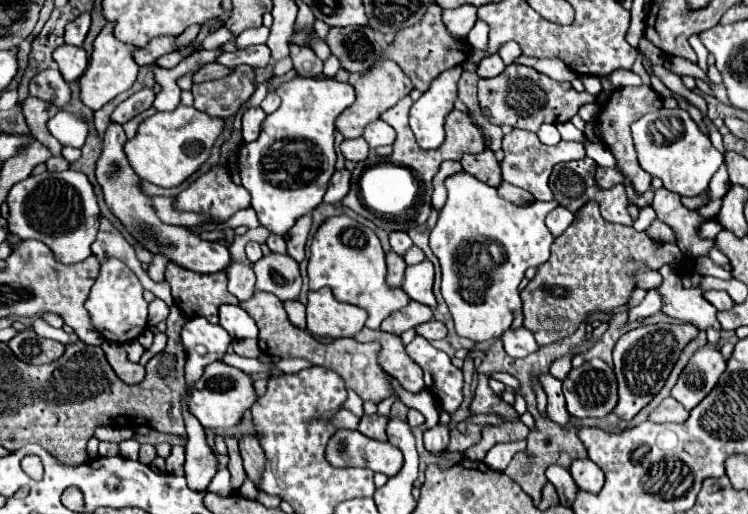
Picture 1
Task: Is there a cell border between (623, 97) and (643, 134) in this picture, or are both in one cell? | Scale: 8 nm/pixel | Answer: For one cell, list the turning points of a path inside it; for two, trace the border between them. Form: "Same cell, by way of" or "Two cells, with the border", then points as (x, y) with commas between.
Two cells, with the border (653, 177), (638, 162), (631, 127), (638, 118), (665, 108)

